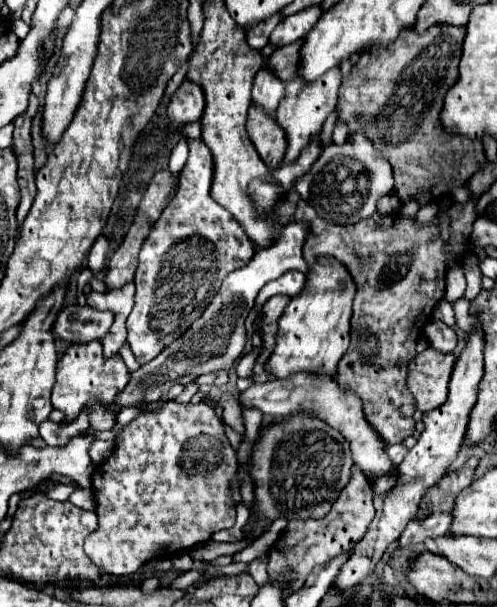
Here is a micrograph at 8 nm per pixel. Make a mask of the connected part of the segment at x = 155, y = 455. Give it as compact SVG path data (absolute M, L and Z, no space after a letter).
M168 401L158 411L138 415L116 437L112 455L96 465L92 473L92 491L96 497L98 531L84 543L86 555L114 577L130 577L140 565L160 559L160 555L190 549L198 543L210 541L220 529L230 529L236 521L236 507L232 499L232 477L238 471L238 457L226 437L226 429L214 409L200 401L180 405Z

